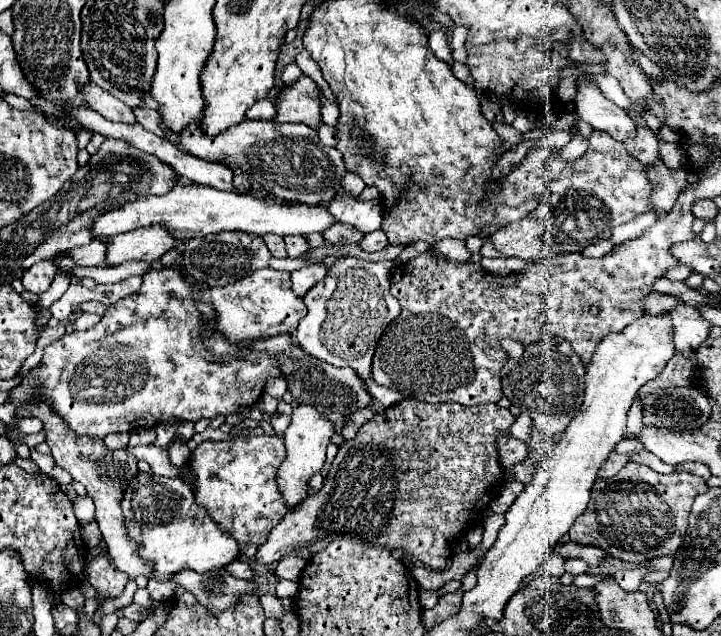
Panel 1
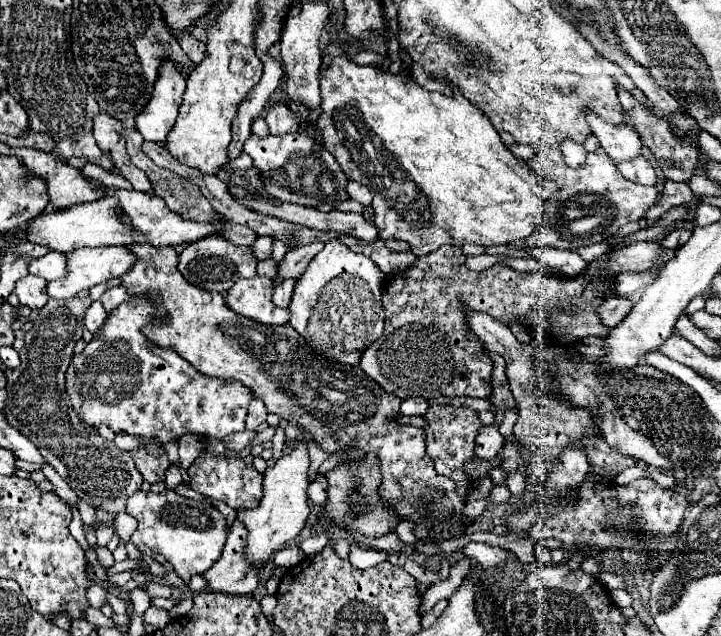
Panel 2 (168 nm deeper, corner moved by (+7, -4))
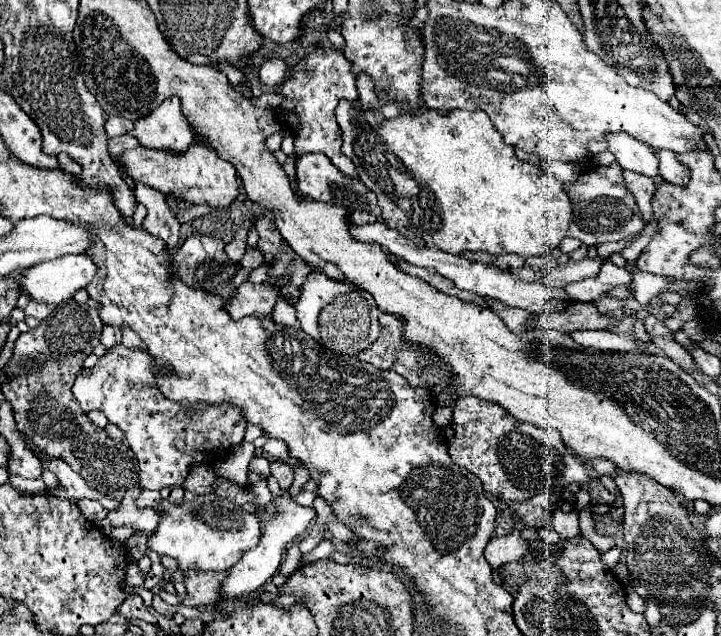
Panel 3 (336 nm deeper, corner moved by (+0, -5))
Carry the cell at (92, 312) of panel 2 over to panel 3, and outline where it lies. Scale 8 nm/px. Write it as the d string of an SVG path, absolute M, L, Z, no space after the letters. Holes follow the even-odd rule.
M103 326L101 344L105 346L105 350L111 350L111 348L115 348L117 344L121 344L121 330L115 328L115 326Z

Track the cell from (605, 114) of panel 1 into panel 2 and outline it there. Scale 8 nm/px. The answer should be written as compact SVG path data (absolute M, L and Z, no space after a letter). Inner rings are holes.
M586 109L586 121L588 121L592 133L598 137L602 149L616 163L642 155L642 141L640 141L638 133L632 127L612 125L590 109Z

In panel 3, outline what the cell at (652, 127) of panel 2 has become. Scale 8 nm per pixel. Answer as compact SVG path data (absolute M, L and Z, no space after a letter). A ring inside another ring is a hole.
M659 150L659 174L663 176L665 182L675 184L675 186L687 186L689 182L689 170L681 162L675 160L675 154L667 150Z

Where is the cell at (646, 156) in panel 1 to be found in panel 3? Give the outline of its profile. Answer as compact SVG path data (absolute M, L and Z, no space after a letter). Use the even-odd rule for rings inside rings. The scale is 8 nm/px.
M625 172L623 178L625 178L625 184L627 184L627 190L635 196L635 202L637 202L641 214L643 214L645 226L651 224L651 220L653 220L651 198L653 198L653 192L655 192L653 178L647 178L647 176L641 176L641 174L635 174L635 172Z

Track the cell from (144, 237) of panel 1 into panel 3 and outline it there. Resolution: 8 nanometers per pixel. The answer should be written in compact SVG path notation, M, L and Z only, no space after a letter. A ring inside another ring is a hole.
M75 254L31 266L17 284L19 290L27 292L35 302L59 304L87 286L91 274L95 274L95 266L91 266L83 254Z

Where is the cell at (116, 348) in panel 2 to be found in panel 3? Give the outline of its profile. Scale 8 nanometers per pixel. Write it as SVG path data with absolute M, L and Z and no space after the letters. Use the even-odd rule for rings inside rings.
M123 344L109 350L93 368L85 368L73 384L73 396L79 402L81 410L87 414L91 410L99 410L107 416L107 420L125 434L131 450L139 460L141 470L141 486L147 490L161 490L169 486L181 486L189 474L189 468L195 464L213 464L217 462L231 446L243 442L243 434L247 424L239 418L239 410L231 410L229 406L211 406L199 414L187 414L183 406L175 406L175 402L167 402L159 390L155 390L155 382L151 382L151 356L145 350L129 350Z

